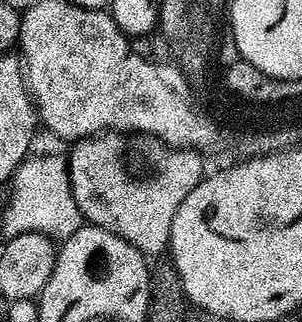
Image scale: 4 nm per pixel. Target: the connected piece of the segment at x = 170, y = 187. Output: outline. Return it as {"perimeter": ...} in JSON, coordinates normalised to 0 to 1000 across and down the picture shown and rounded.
{"perimeter":[[[344,410],[298,429],[265,429],[238,453],[248,457],[235,466],[235,484],[228,481],[219,494],[219,509],[225,547],[235,556],[242,621],[272,665],[272,686],[305,702],[348,708],[361,720],[374,720],[374,733],[401,733],[401,745],[427,745],[427,758],[440,758],[440,770],[464,776],[477,795],[503,795],[500,789],[526,789],[513,795],[550,792],[566,761],[573,671],[586,671],[586,646],[599,646],[599,621],[613,621],[613,609],[626,609],[626,596],[639,596],[639,584],[652,584],[652,571],[672,562],[679,550],[679,525],[672,528],[675,481],[642,460],[550,453],[546,444],[520,438],[517,429],[497,429],[487,416],[437,416],[430,410]]]}

